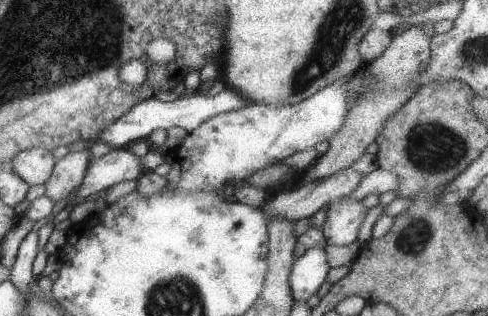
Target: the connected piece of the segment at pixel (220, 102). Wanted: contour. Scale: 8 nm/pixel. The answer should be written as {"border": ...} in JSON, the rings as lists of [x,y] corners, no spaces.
{"border":[[[226,87],[225,90],[213,97],[193,93],[193,95],[178,96],[175,101],[170,102],[161,102],[151,97],[147,101],[138,101],[137,105],[133,105],[123,117],[113,121],[111,125],[106,125],[105,129],[97,135],[97,140],[105,142],[113,148],[125,148],[126,145],[131,146],[134,142],[145,140],[157,128],[168,130],[170,127],[177,126],[190,132],[197,129],[203,121],[207,121],[215,115],[237,111],[246,105],[251,105],[251,101],[245,99],[241,93],[237,93],[231,87]]]}

